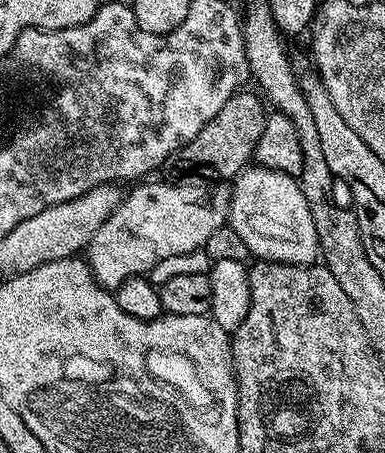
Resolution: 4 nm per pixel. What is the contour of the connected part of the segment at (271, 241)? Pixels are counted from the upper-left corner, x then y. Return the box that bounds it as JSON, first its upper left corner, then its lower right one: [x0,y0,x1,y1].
[228,167,319,264]

